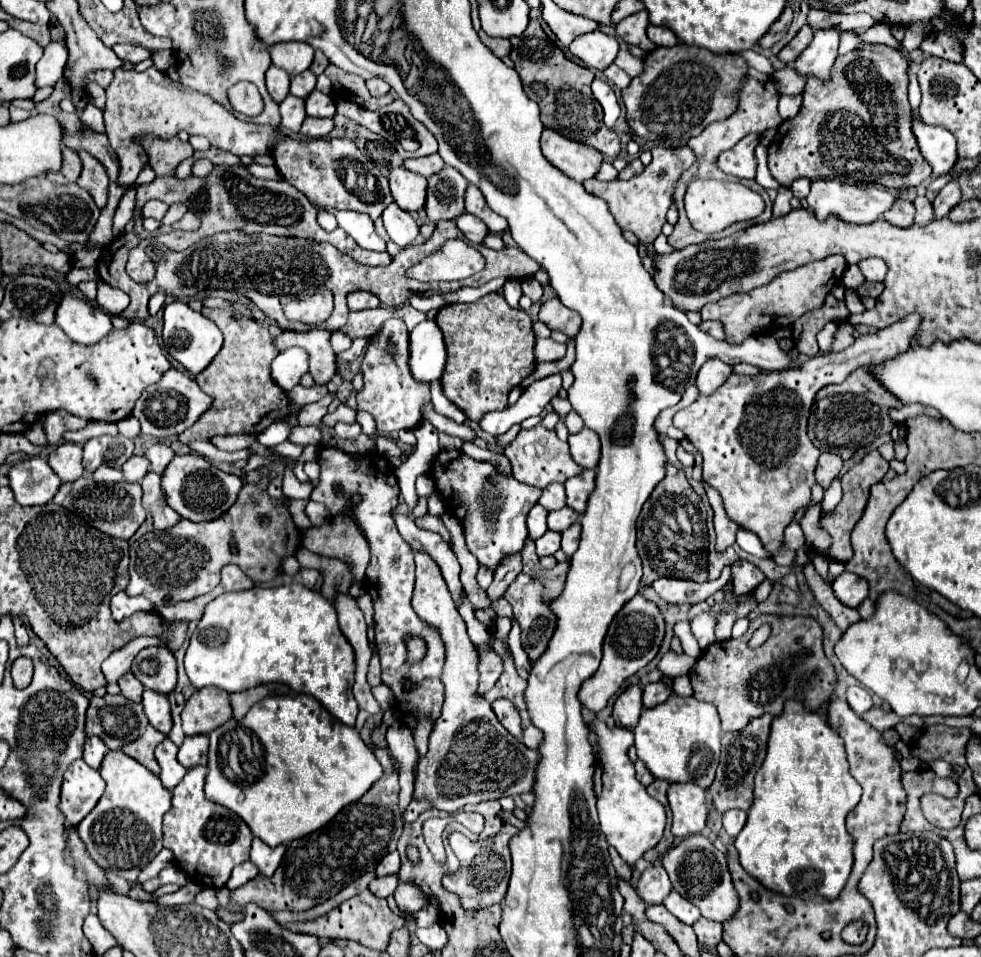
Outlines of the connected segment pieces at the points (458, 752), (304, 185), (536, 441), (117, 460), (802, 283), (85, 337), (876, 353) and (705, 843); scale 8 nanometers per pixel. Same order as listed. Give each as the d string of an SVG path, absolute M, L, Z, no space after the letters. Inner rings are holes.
M416 552L414 560L414 612L422 622L438 630L446 646L446 666L442 670L446 704L442 708L442 716L438 718L430 734L428 754L418 764L414 796L426 798L434 804L434 808L452 814L466 804L478 804L484 800L498 800L502 796L520 796L522 792L532 792L538 752L526 748L524 744L520 744L520 740L510 736L498 722L490 704L482 696L476 696L478 654L466 634L466 624L456 610L456 604L436 562L424 552Z
M294 138L278 140L270 152L282 178L310 198L318 210L354 210L376 220L394 202L388 180L348 138L322 138L300 142Z
M542 424L530 430L520 430L516 440L504 448L504 456L510 460L516 480L540 489L552 483L564 483L582 470L582 466L578 466L568 454L568 442L562 442L554 430L548 430Z
M100 436L90 438L84 444L84 460L82 466L86 472L94 472L98 466L108 464L114 468L120 468L134 450L134 442L124 436Z
M828 256L804 266L798 266L794 270L778 274L774 282L754 288L746 294L732 294L728 298L722 298L714 304L706 304L702 308L702 320L720 320L726 328L728 342L742 342L744 338L752 336L756 330L772 332L774 328L790 326L796 318L800 318L804 312L820 308L826 294L840 284L842 272L846 268L846 260L842 256Z
M64 292L56 310L56 324L78 344L96 344L112 330L110 316L84 298Z
M910 314L902 318L902 322L882 328L876 334L860 336L850 348L842 352L812 356L808 362L796 368L780 372L760 372L756 376L730 374L730 378L712 396L698 396L696 402L692 402L688 408L680 410L674 416L676 428L680 428L688 436L688 440L700 450L704 458L704 482L708 482L720 492L728 518L734 520L740 528L748 528L750 532L754 532L760 538L764 550L768 550L768 554L778 566L794 564L794 552L784 548L784 528L792 522L798 510L808 506L812 486L816 484L814 468L820 450L810 442L806 434L806 422L816 392L828 384L844 382L846 376L856 368L868 366L870 362L882 362L898 352L906 352L912 346L912 338L920 322L922 318L918 314Z
M694 834L690 838L684 838L672 850L668 850L662 856L662 866L670 876L672 888L682 898L686 898L694 906L698 906L704 918L716 920L716 922L726 922L738 910L738 894L734 890L734 884L732 884L732 878L728 872L726 856L702 834Z

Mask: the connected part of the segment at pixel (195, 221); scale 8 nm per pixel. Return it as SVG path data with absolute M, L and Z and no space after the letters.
M187 211L186 214L181 218L181 220L178 223L175 223L172 226L166 226L166 225L161 225L160 230L168 230L172 231L175 229L193 229L197 230L201 225L201 221L199 217L192 211Z

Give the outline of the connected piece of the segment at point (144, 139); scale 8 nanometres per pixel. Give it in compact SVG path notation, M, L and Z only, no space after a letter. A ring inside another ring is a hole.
M138 136L136 140L140 146L144 146L156 176L172 176L176 164L194 154L192 146L188 142L182 142L178 136L166 140L158 136Z

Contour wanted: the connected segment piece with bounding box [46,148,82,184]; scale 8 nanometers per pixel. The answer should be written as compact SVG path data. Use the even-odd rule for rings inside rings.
M62 148L62 170L54 172L54 174L46 174L48 180L56 182L56 184L68 184L68 182L76 182L82 170L82 162L78 158L78 152L70 150L70 148Z

